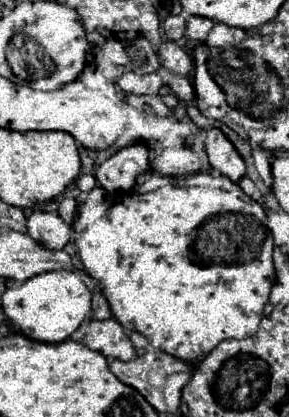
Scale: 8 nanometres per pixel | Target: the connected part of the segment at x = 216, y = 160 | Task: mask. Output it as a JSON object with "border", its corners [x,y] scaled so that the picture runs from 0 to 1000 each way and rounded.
{"border":[[[758,307],[709,312],[709,365],[744,412],[827,436],[848,422],[848,388]]]}

